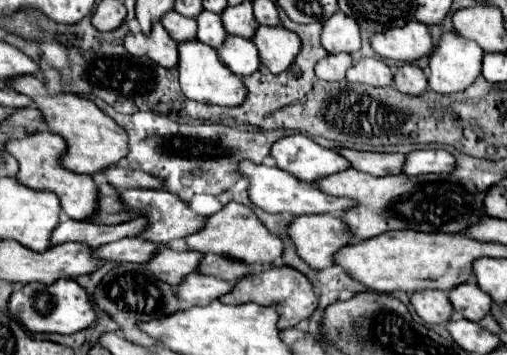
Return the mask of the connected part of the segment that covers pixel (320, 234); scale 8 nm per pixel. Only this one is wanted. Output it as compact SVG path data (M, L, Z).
M301 215L289 225L289 237L301 259L313 269L337 265L335 253L353 241L351 229L335 215Z

